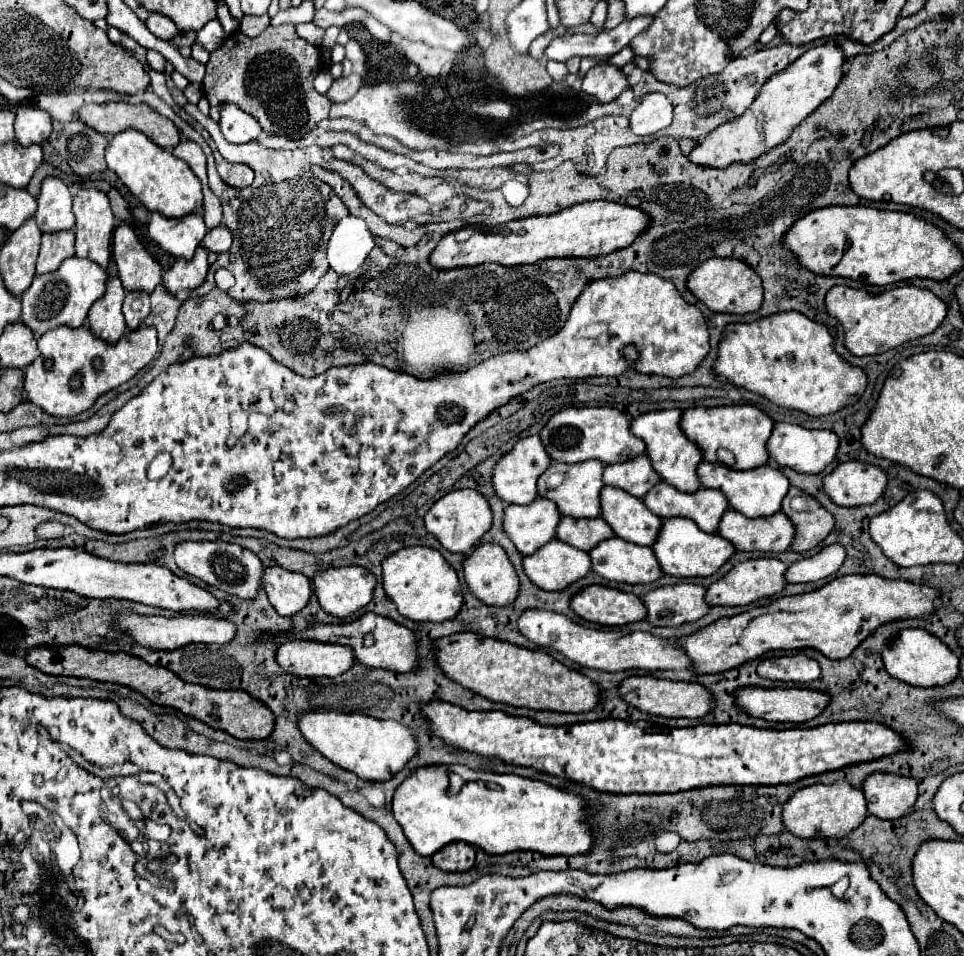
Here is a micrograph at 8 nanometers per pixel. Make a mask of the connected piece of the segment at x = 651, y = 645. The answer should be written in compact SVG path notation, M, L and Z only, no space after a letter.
M526 609L518 617L518 631L536 643L538 647L554 649L562 653L572 663L578 663L586 669L600 669L600 671L628 671L628 669L642 669L642 671L656 671L656 669L686 669L690 663L682 649L674 645L672 639L654 637L642 631L598 631L588 629L566 615L542 609Z

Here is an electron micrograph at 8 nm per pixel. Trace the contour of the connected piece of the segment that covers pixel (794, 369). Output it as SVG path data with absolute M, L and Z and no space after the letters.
M796 311L774 313L754 323L726 325L712 371L736 387L766 397L778 407L808 415L836 413L854 403L866 387L864 371L852 367L834 351L828 329Z

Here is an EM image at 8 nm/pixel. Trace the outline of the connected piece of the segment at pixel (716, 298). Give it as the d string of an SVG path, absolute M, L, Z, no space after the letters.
M706 259L688 275L686 287L714 313L754 313L762 305L762 281L740 259Z

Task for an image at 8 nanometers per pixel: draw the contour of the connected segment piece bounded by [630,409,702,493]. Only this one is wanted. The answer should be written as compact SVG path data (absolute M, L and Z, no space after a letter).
M660 409L660 411L648 411L632 419L630 433L640 437L646 443L646 457L650 459L654 471L660 475L660 479L678 491L692 493L700 487L700 481L696 477L696 465L702 461L702 453L692 441L684 437L684 433L678 427L682 411L680 409Z

